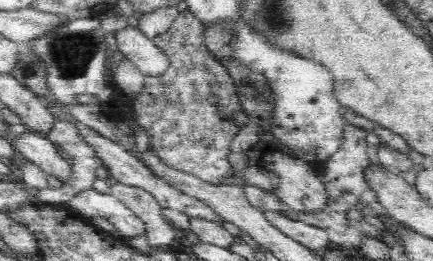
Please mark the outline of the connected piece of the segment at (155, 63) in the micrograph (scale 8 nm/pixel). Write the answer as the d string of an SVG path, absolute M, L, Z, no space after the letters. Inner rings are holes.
M128 25L114 33L112 43L145 76L162 75L168 69L168 56L150 38L142 34L138 27Z

